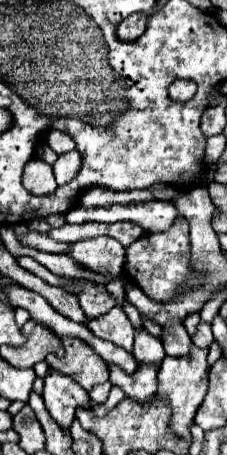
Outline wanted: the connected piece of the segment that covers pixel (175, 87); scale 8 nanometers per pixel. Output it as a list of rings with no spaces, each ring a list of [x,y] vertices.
[[[176,79],[168,87],[168,95],[176,103],[186,103],[186,101],[190,101],[194,97],[194,83],[192,81],[184,81],[184,79]]]

